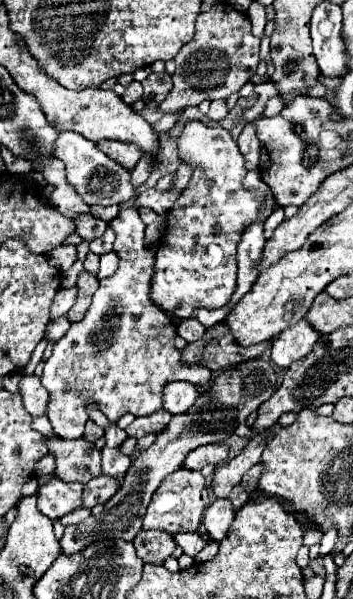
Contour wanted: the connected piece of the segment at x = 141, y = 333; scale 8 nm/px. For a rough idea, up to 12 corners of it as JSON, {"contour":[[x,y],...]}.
{"contour":[[119,211],[119,269],[55,343],[41,383],[55,435],[77,439],[95,399],[109,421],[161,409],[181,363],[149,297],[155,255]]}

